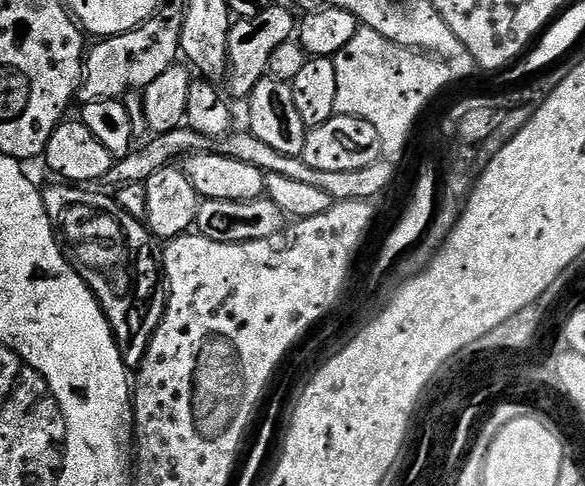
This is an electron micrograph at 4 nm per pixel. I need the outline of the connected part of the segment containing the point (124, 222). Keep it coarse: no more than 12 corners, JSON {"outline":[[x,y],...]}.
{"outline":[[53,182],[69,265],[140,368],[165,313],[163,248],[116,199]]}

